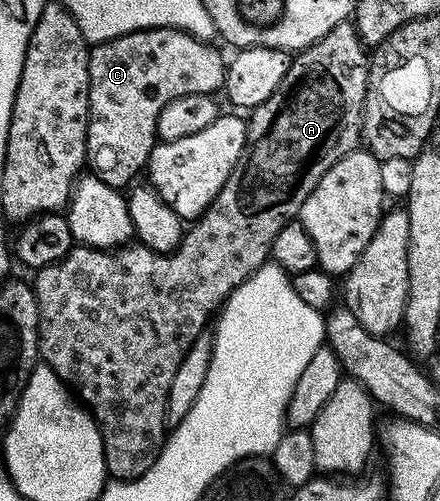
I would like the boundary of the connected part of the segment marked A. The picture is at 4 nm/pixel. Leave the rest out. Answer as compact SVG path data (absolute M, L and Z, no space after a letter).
M342 20L336 26L332 26L332 30L328 30L328 34L324 34L324 38L320 38L312 46L303 48L301 52L297 53L290 61L288 74L284 74L284 82L280 82L280 86L276 86L272 98L268 98L268 102L256 106L249 113L246 125L246 145L228 178L228 182L224 182L220 194L216 194L216 198L203 210L201 216L183 231L182 240L173 252L153 252L150 248L137 242L113 250L75 246L55 264L39 268L33 273L32 287L38 307L38 354L41 363L46 364L61 378L67 388L85 405L94 421L98 423L98 431L102 434L106 470L115 481L140 478L156 462L168 435L166 423L168 386L172 386L172 377L176 375L176 370L180 370L180 362L184 362L184 354L188 354L192 342L207 331L206 319L209 318L210 312L217 313L220 305L229 297L230 293L248 280L256 269L270 260L270 247L276 234L280 234L280 230L284 230L286 223L301 213L308 194L312 194L312 190L316 190L320 178L324 178L324 174L328 174L328 170L332 170L332 166L336 166L336 162L340 162L340 158L344 158L349 152L355 151L359 147L362 139L362 111L364 110L369 73L370 56L367 45L363 44L358 37L353 23L350 20Z

